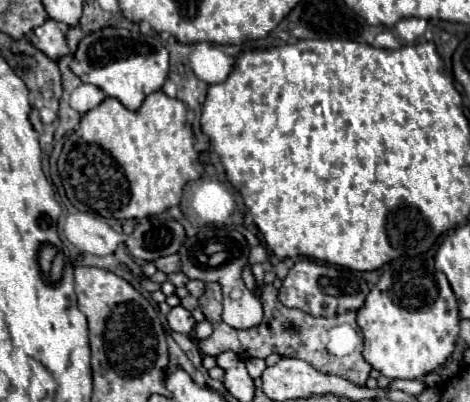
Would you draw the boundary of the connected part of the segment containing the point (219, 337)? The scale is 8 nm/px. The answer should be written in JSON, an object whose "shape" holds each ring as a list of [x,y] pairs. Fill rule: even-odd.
{"shape":[[[207,284],[205,288],[205,294],[199,298],[199,308],[201,312],[205,314],[205,318],[213,324],[213,334],[207,338],[207,340],[201,340],[199,342],[199,348],[205,356],[219,356],[221,352],[225,350],[231,350],[235,352],[237,356],[241,356],[243,360],[249,360],[249,358],[267,358],[269,354],[277,352],[281,356],[291,356],[291,358],[301,358],[305,362],[309,362],[315,370],[323,372],[323,374],[337,374],[337,376],[343,376],[359,386],[365,384],[365,380],[369,378],[369,372],[371,372],[371,366],[363,360],[361,356],[361,350],[349,354],[349,356],[343,356],[343,358],[337,358],[333,354],[327,352],[325,344],[327,344],[327,330],[335,324],[343,324],[343,322],[349,322],[349,324],[355,324],[355,312],[347,312],[347,314],[339,314],[335,318],[315,318],[303,310],[295,310],[295,308],[287,308],[279,302],[279,296],[277,296],[277,288],[271,286],[271,284],[265,284],[263,286],[263,294],[261,294],[261,304],[263,304],[263,310],[265,310],[265,318],[259,326],[253,326],[249,330],[235,330],[231,326],[227,326],[221,318],[221,286],[219,284]]]}

